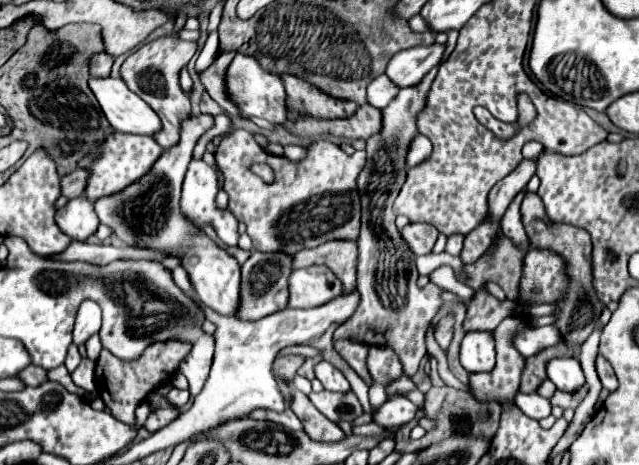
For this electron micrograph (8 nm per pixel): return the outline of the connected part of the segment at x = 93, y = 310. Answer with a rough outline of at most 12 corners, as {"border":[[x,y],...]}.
{"border":[[84,300],[76,315],[73,343],[84,346],[100,332],[100,308]]}

